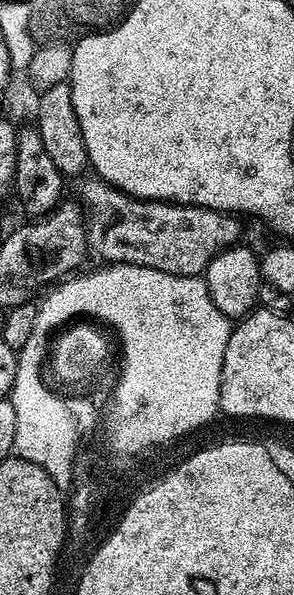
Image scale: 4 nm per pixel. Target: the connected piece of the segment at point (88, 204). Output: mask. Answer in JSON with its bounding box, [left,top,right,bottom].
[75,178,241,277]

